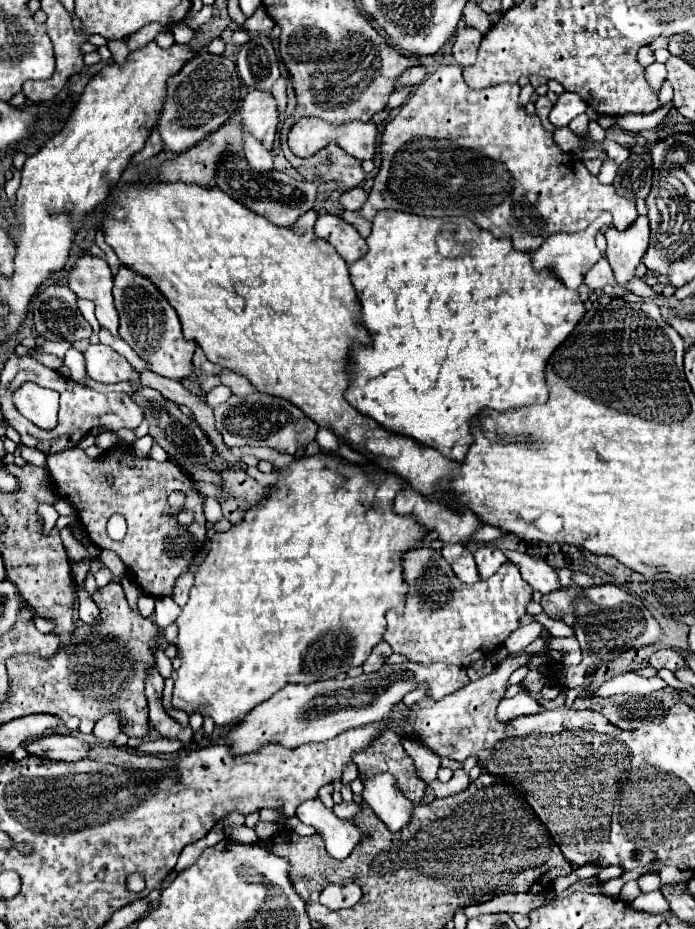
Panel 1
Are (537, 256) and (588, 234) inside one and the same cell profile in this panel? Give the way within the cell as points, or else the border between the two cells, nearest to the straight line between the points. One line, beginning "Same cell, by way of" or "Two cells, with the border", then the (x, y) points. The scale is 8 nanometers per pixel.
Same cell, by way of (563, 245)

